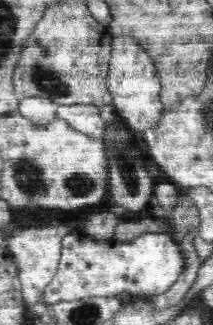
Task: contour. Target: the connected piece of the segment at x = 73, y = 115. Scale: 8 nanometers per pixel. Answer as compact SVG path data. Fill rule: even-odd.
M60 105L55 118L66 121L71 129L91 139L103 140L105 137L106 128L100 111L92 105Z

